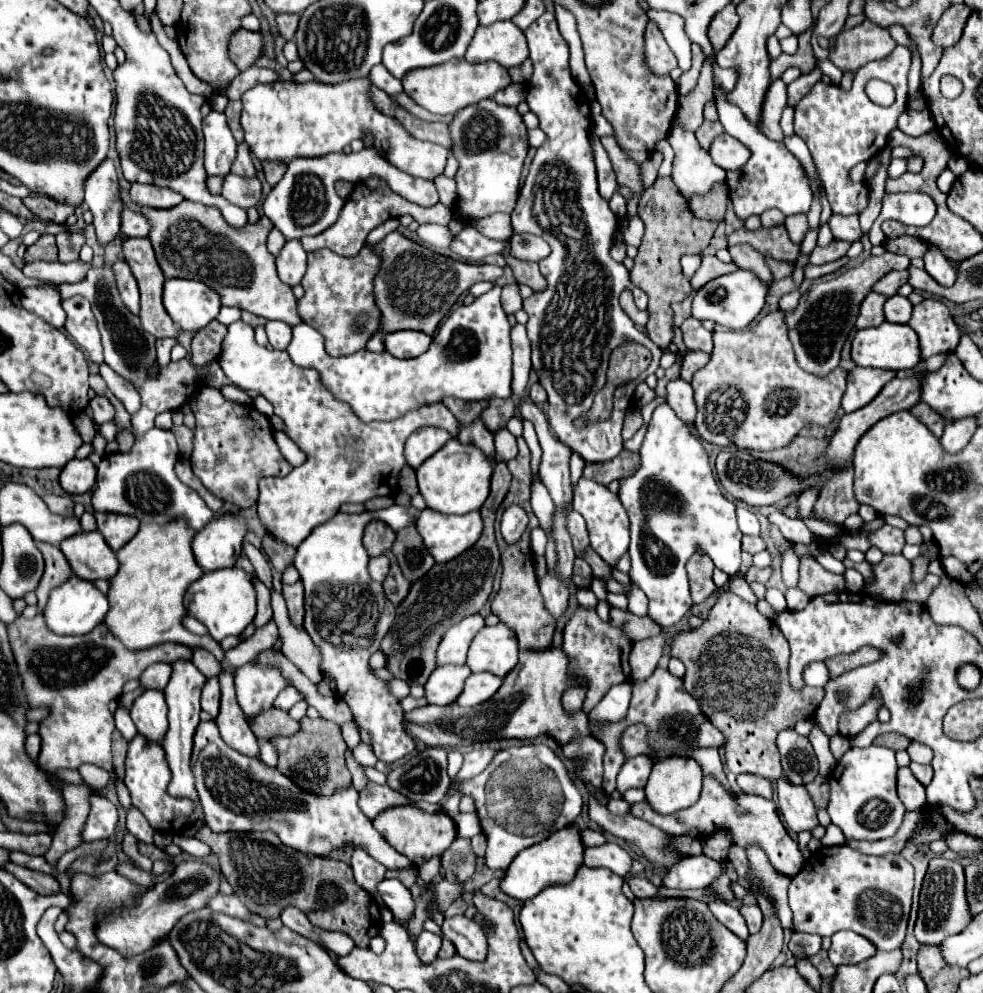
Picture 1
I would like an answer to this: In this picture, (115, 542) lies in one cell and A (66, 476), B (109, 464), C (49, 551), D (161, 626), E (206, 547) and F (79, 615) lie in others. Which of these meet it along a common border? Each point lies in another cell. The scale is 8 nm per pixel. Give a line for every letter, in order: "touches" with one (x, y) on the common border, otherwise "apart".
A: apart
B: touches (120, 513)
C: apart
D: touches (130, 539)
E: apart
F: apart

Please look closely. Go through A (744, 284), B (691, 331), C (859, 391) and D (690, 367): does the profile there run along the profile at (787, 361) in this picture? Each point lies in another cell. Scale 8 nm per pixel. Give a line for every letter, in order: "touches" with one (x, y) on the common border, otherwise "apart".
A: touches (732, 329)
B: touches (712, 342)
C: touches (844, 391)
D: touches (701, 368)

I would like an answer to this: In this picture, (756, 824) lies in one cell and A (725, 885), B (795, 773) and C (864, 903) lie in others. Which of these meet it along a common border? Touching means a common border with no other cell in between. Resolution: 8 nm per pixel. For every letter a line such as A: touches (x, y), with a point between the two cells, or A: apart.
A: apart
B: apart
C: touches (800, 869)

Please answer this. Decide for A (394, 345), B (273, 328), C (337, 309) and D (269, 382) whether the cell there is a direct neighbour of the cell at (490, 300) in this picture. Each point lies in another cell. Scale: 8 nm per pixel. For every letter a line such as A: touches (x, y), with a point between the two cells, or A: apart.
A: touches (410, 357)
B: touches (291, 338)
C: touches (324, 343)
D: touches (348, 403)

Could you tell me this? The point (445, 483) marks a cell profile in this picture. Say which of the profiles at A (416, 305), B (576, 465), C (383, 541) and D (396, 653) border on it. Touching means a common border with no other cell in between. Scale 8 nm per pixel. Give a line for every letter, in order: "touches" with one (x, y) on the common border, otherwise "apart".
A: apart
B: apart
C: apart
D: touches (490, 486)

